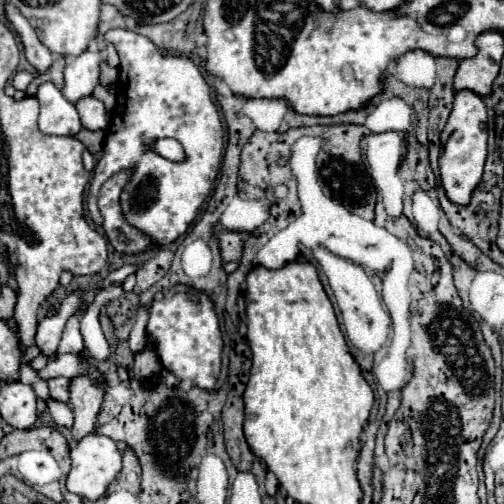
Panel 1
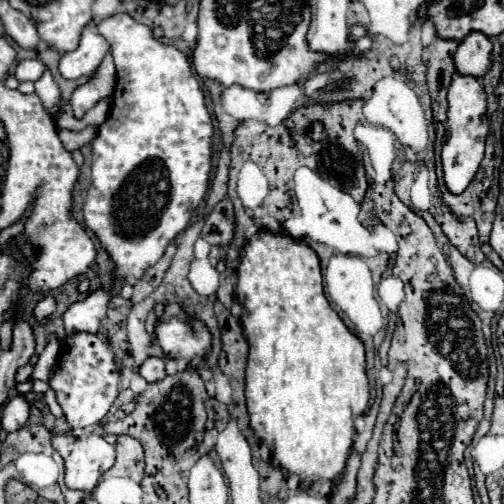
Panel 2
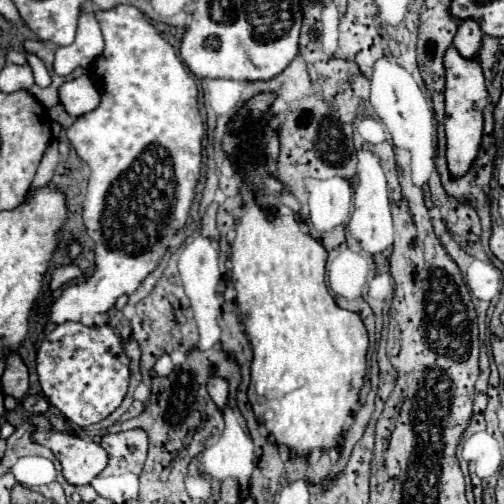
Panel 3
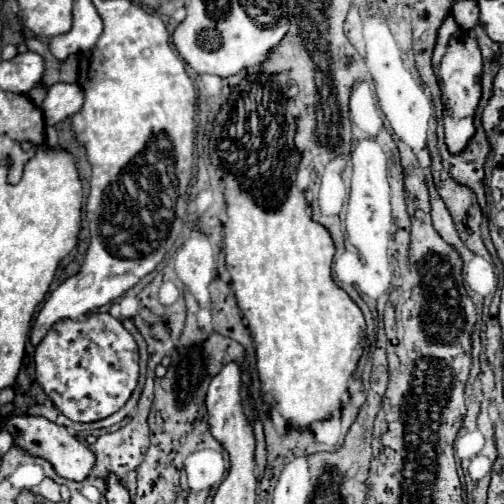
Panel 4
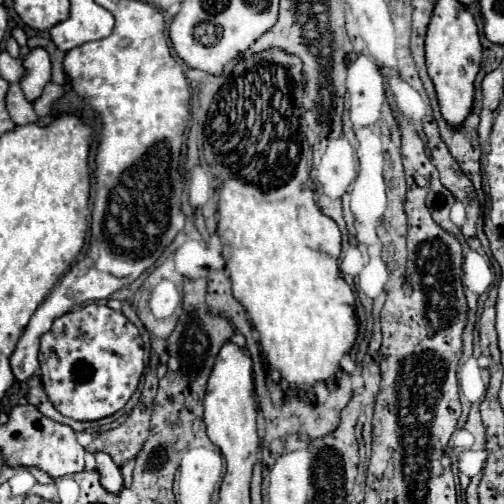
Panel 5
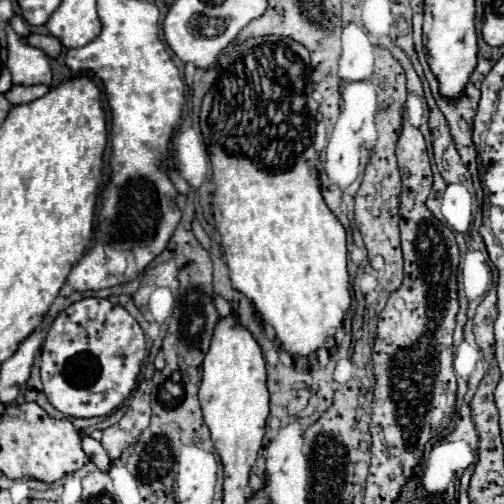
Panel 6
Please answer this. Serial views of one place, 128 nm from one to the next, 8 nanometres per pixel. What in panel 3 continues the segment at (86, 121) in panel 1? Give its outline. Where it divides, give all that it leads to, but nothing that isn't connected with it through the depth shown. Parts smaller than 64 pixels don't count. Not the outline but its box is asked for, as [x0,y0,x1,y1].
[60,74,100,116]

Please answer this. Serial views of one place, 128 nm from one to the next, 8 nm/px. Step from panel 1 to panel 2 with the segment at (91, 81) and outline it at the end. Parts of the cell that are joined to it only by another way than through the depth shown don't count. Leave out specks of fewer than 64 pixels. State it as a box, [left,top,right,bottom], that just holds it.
[60,22,108,80]

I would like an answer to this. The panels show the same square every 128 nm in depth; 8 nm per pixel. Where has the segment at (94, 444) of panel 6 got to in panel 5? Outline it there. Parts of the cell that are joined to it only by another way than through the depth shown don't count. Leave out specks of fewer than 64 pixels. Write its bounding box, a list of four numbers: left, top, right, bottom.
[96,452,124,494]

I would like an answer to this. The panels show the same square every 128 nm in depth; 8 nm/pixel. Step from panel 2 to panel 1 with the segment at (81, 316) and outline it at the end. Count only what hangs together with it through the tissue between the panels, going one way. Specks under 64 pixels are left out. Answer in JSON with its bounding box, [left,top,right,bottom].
[58,316,84,354]

